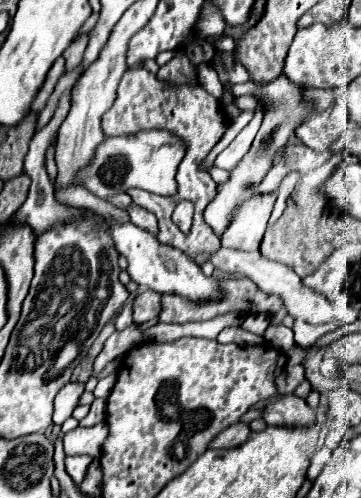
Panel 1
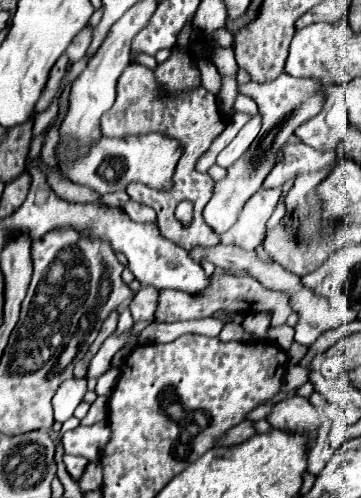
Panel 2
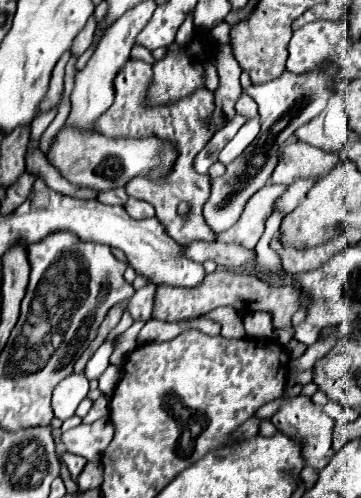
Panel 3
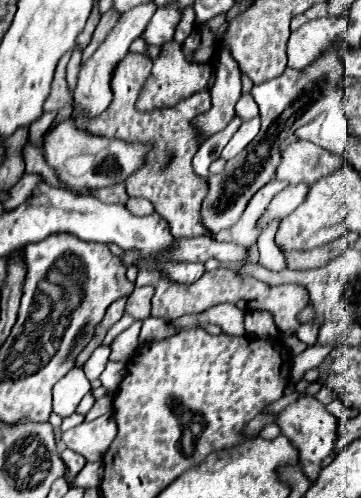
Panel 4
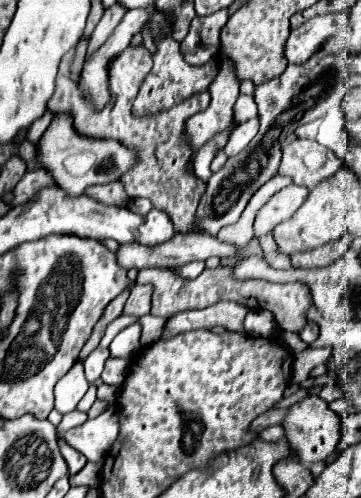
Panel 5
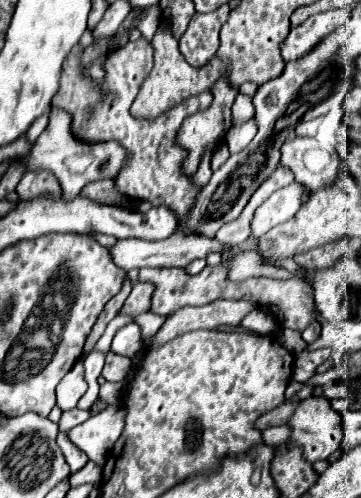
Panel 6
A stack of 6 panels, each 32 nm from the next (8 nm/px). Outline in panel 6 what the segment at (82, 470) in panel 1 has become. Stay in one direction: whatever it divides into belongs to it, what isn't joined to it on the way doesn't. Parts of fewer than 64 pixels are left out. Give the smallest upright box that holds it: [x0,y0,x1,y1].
[58,432,88,474]

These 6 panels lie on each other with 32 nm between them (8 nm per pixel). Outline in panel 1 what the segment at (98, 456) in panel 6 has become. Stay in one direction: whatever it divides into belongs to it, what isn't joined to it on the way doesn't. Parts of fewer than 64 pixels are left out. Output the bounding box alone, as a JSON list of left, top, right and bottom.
[64,422,108,456]

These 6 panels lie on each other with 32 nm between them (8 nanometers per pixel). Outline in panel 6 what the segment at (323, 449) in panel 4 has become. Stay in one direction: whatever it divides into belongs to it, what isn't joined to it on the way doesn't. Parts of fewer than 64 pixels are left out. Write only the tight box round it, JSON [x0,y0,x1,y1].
[288,396,342,464]

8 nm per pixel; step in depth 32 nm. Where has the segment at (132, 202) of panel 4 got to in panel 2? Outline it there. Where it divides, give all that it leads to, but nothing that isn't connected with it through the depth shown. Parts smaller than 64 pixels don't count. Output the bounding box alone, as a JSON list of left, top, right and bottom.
[124,200,156,222]

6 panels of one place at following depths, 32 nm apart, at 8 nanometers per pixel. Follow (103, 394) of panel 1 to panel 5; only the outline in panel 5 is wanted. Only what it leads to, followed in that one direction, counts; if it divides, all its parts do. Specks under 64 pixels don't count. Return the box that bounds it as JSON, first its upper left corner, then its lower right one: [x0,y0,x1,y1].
[101,357,130,386]

